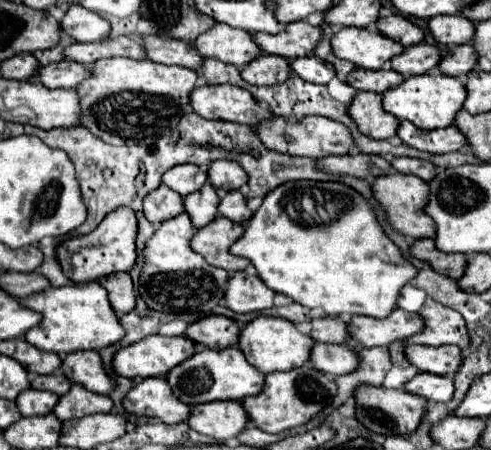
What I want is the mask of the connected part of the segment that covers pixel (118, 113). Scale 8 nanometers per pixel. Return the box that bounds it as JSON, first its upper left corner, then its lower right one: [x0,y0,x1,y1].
[75,59,197,145]

